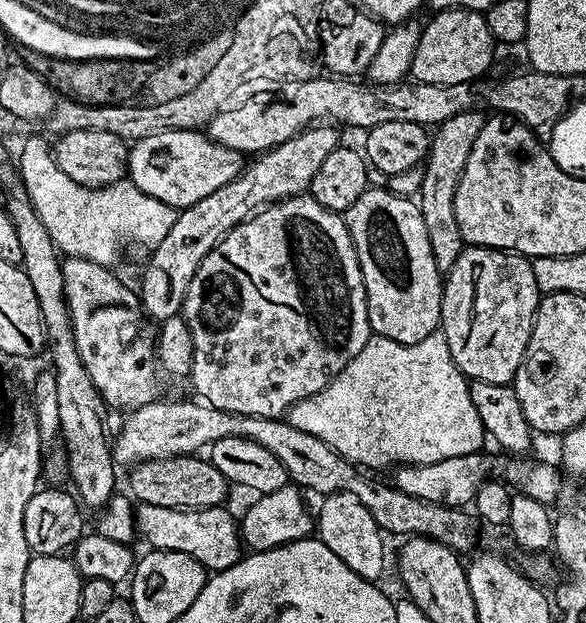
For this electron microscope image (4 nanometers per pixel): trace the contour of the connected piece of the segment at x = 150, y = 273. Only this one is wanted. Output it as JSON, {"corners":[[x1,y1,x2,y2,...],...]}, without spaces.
{"corners":[[318,124,302,130,296,138,279,144,273,150,264,151,256,160,250,161,241,175,231,184,223,184,211,196,203,196,199,204,184,207,178,213,171,232,163,236,158,246,152,247,149,263,145,266,145,275,139,285,139,297,142,311,154,318,157,324,165,322,171,316,181,314,185,305,185,293,199,268,203,256,211,252,240,222,246,222,258,210,304,194,309,189,312,177,322,167,323,160,339,145,339,139,332,125]]}

